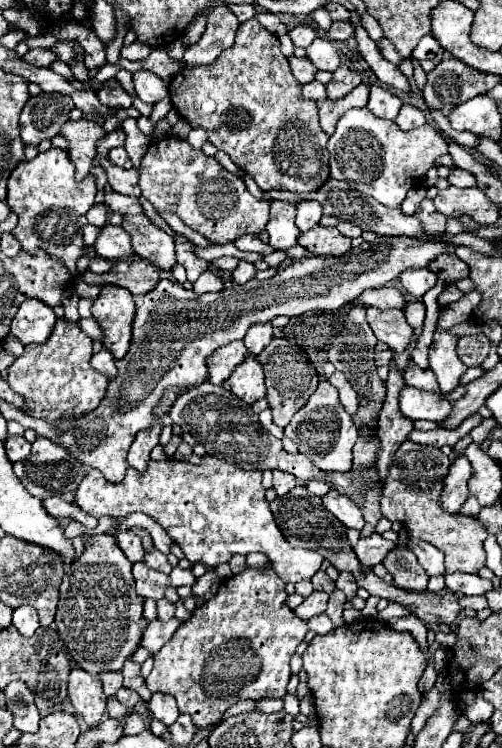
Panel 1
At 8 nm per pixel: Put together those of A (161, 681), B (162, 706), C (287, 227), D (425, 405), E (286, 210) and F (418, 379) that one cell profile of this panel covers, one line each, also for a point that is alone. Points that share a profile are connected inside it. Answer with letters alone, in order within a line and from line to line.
A
B
C E
D
F

